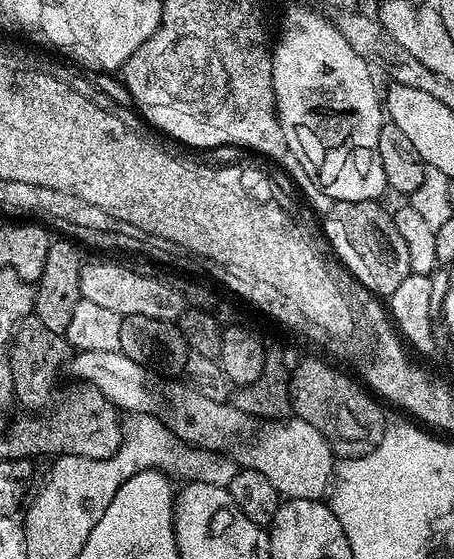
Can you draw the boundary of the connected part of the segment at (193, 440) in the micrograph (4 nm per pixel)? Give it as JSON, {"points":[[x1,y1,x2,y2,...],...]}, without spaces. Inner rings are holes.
{"points":[[121,350,116,352,77,351,68,363,69,370,72,377,78,378,74,380,94,386,96,392,100,392,100,396,104,396,111,404,117,406,119,411,130,414,152,414,155,418,165,422,167,428,182,441,189,442,192,446,200,446,204,450,225,454,233,458,239,467,260,472,260,476,272,480,272,488,276,488,276,492,283,499,313,498,318,500,331,489,336,469,336,455,330,449,326,437,316,432,316,428,312,428,312,424,308,424,303,418,290,416,285,420,267,420,253,414,246,414,243,410,237,410,229,401,217,402,208,396,200,396,200,392,191,390,189,385,177,386,174,383,177,381,159,380,152,376,151,371,146,367,136,364,134,360,128,360,128,356,124,356]]}

